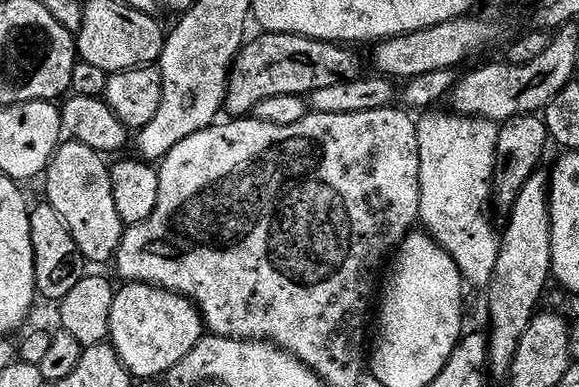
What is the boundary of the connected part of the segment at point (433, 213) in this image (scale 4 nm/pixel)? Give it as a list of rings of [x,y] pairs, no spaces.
[[[427,114],[417,122],[417,220],[456,262],[470,285],[472,282],[475,286],[486,287],[495,273],[501,241],[497,230],[495,234],[486,218],[487,201],[491,198],[491,177],[495,174],[496,127],[470,116],[451,114]]]

